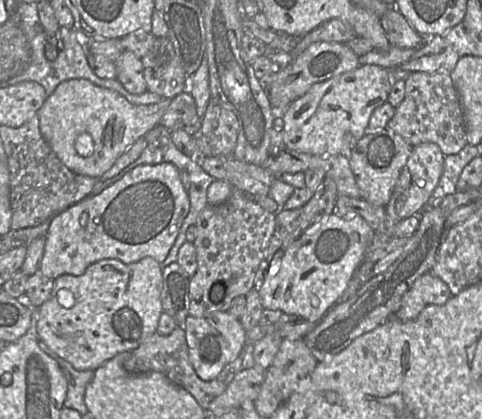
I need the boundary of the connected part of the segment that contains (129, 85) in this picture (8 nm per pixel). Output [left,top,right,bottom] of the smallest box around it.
[114,51,147,95]

